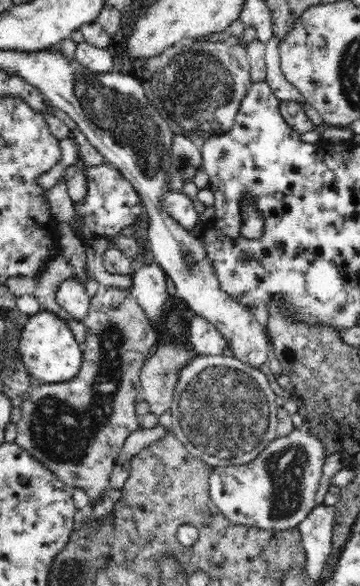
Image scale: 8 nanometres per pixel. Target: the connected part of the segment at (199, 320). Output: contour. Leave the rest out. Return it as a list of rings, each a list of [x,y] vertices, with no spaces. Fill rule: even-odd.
[[[193,315],[188,322],[189,346],[198,355],[223,355],[230,348],[219,329],[201,315]]]

